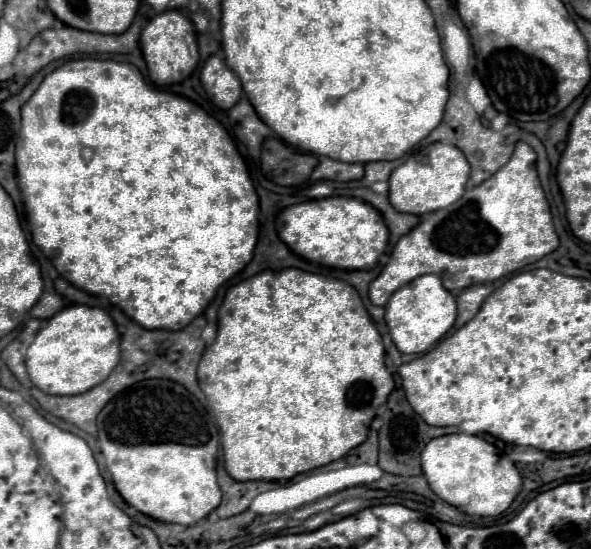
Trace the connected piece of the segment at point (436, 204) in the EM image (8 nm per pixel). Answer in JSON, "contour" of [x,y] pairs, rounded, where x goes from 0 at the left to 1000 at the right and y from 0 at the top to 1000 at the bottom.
{"contour":[[[734,259],[701,273],[684,299],[677,299],[660,321],[660,372],[673,386],[687,390],[724,390],[734,383],[748,383],[782,361],[788,332],[795,324],[795,299],[788,284],[768,266],[755,259]]]}

